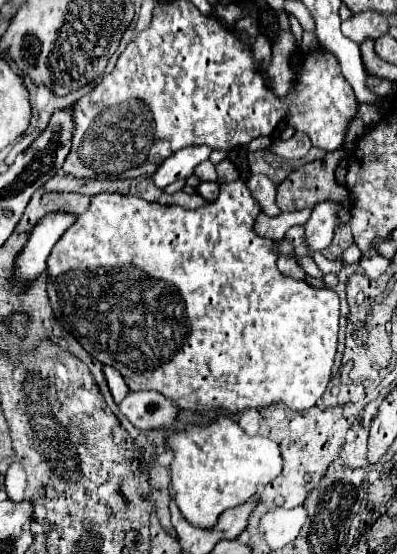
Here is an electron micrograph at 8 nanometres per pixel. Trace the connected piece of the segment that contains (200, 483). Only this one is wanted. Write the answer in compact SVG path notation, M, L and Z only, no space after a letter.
M217 418L209 426L187 426L171 434L167 444L175 452L171 462L175 502L193 528L213 530L225 510L245 504L281 474L283 460L279 446L263 436L247 436L229 418Z

